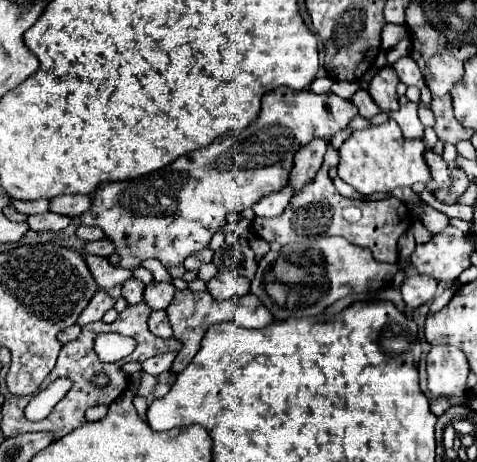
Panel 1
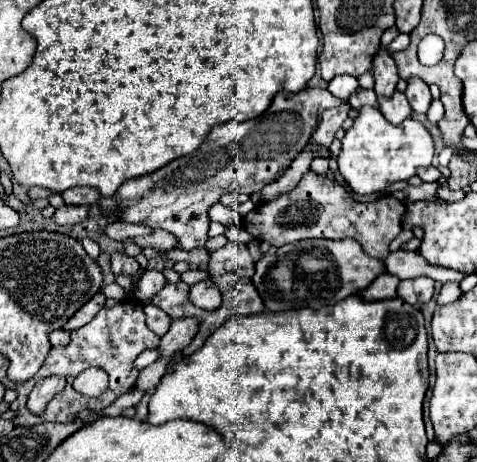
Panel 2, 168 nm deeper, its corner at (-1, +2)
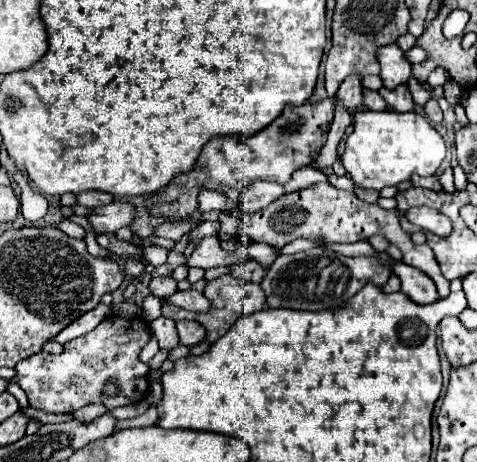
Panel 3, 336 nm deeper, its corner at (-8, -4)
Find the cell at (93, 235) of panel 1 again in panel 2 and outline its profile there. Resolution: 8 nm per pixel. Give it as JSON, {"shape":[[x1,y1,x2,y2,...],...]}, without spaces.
{"shape":[[115,221,105,227,105,235,109,235,115,241,125,241,129,237,148,235,151,232,152,229,146,225,131,225,125,221]]}

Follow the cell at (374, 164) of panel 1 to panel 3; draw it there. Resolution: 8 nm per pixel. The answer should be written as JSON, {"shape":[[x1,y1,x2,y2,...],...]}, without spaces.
{"shape":[[366,111,356,113,354,131,346,139,346,149,340,155,352,181,364,189,382,189,386,185,396,187,408,181,412,173,422,177,436,175,440,163,444,161,444,141,440,133,424,119,420,111,390,113,390,111]]}

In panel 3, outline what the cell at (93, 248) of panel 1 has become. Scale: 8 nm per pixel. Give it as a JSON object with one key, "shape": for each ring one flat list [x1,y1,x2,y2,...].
{"shape":[[202,237,202,241,196,245,196,249,192,251,190,259,186,261,188,267,200,267,200,269,210,269,210,267,218,267,218,265,230,265,230,263,238,263,250,259,248,253,226,253,220,247,218,237]]}

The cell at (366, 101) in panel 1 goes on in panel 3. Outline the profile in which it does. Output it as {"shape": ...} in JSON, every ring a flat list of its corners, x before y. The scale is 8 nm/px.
{"shape":[[364,89,364,103,374,111,384,111,386,109,386,101,382,99,382,95,378,91]]}

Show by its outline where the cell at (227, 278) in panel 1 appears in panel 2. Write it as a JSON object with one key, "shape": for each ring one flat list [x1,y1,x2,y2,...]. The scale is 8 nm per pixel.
{"shape":[[205,279,205,281,191,287,189,299,197,307,211,311,211,309,217,309,217,305,221,305,221,289,211,279]]}

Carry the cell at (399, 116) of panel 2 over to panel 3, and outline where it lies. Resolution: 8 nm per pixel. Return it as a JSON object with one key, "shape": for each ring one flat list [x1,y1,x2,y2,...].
{"shape":[[404,83,402,87,396,87,396,89,386,89,386,87,382,87,380,93,382,93,382,97,386,99,386,103,394,107,396,113,404,113,404,111,412,111,412,109,414,109,414,101,412,101,408,83]]}

